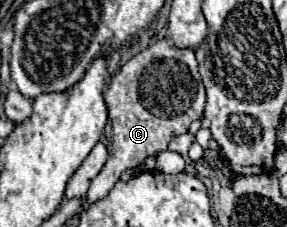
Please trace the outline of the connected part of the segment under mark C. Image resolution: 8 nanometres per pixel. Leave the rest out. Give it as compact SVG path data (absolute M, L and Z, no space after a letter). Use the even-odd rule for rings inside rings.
M169 37L153 43L149 49L127 61L117 75L113 75L111 85L105 91L105 105L105 145L109 149L109 159L101 173L91 181L81 211L85 211L91 203L97 203L97 199L105 199L123 171L135 169L147 157L155 157L159 151L165 151L171 137L187 133L189 125L195 119L201 119L205 107L205 87L197 71L193 49L179 49ZM143 81L147 85L145 99L141 97ZM149 109L163 109L163 113Z

